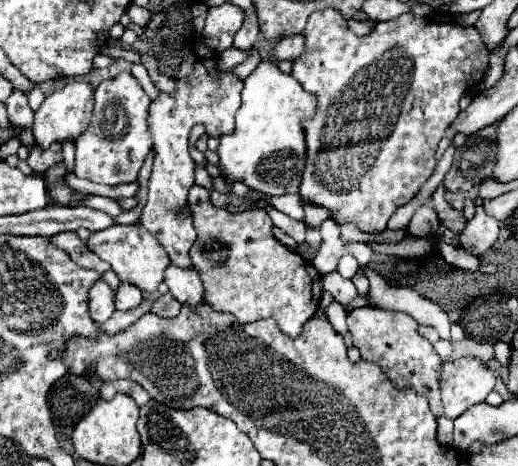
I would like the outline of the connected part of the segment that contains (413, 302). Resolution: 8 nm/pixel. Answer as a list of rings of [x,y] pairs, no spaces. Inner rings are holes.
[[[361,265],[359,271],[363,271],[371,283],[369,293],[358,296],[351,309],[361,305],[371,307],[383,307],[393,311],[405,311],[415,317],[417,323],[435,327],[443,339],[451,339],[449,335],[449,319],[447,313],[437,305],[427,301],[423,295],[419,295],[415,289],[399,283],[387,283],[385,277],[381,277],[377,271],[373,271],[369,265]]]

